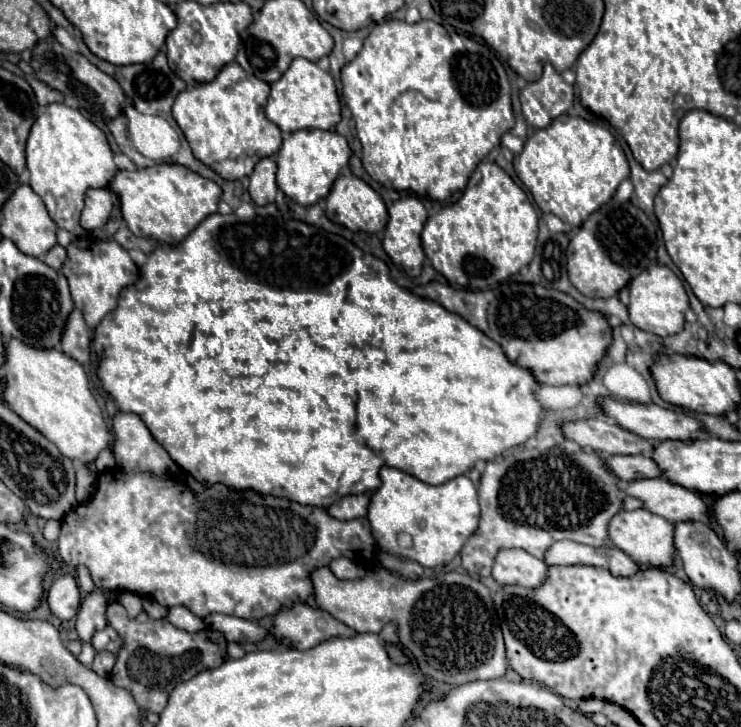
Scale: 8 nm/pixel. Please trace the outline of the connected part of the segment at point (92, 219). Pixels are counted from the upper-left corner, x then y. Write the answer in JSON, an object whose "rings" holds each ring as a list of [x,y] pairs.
{"rings":[[[90,189],[86,193],[86,207],[80,217],[82,227],[88,231],[104,227],[110,217],[112,207],[114,203],[112,203],[112,195],[108,189]]]}

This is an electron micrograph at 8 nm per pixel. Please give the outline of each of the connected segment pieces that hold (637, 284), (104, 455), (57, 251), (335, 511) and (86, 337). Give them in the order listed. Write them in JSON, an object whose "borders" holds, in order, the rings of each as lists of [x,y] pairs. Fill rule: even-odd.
{"borders":[[[[658,263],[650,265],[648,269],[644,269],[638,277],[630,281],[628,289],[630,289],[630,305],[628,305],[630,321],[638,329],[660,335],[660,337],[668,337],[684,329],[684,313],[688,311],[690,305],[688,305],[684,283],[672,269]]],[[[105,449],[100,453],[95,461],[98,473],[102,473],[107,469],[113,469],[116,466],[113,452],[111,449]]],[[[60,245],[52,247],[52,249],[44,255],[44,263],[48,263],[52,269],[62,269],[64,261],[66,261],[66,249],[60,247]]],[[[346,495],[328,507],[328,513],[340,521],[350,521],[368,515],[370,495]]],[[[78,309],[72,311],[64,335],[62,335],[62,351],[76,359],[82,365],[90,365],[90,329]]]]}

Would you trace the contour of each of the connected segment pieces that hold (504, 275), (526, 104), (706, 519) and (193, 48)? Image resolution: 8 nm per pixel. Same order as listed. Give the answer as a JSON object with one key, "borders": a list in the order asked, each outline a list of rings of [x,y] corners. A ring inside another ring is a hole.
{"borders":[[[[482,161],[472,173],[462,199],[428,217],[422,247],[434,269],[450,283],[486,289],[516,275],[532,261],[536,237],[538,215],[526,193],[496,163]]],[[[546,63],[542,77],[520,91],[520,103],[528,125],[542,129],[572,107],[574,89],[550,63]]],[[[638,479],[628,483],[626,493],[644,501],[644,507],[672,523],[700,521],[710,525],[710,507],[700,493],[676,485],[668,479]]],[[[182,1],[174,7],[178,27],[170,31],[166,39],[168,47],[168,65],[180,79],[188,85],[192,83],[208,83],[218,71],[236,59],[236,51],[240,45],[240,31],[244,31],[252,23],[252,11],[246,3],[214,3],[202,5],[196,1]]]]}

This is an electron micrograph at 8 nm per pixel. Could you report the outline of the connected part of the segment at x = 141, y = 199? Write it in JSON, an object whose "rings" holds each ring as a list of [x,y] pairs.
{"rings":[[[152,165],[138,171],[118,171],[110,189],[120,199],[122,217],[136,237],[148,237],[162,245],[176,245],[208,215],[218,211],[222,189],[182,165]]]}

